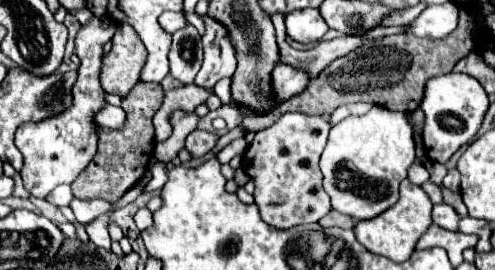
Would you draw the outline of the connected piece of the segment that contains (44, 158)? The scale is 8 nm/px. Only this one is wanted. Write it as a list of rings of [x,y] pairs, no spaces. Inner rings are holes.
[[[92,17],[75,38],[75,54],[80,58],[78,79],[72,87],[72,105],[54,117],[42,121],[22,123],[16,131],[16,147],[24,155],[24,167],[20,169],[24,187],[34,197],[46,197],[62,183],[72,185],[80,171],[92,161],[98,147],[98,125],[94,115],[106,107],[106,91],[100,85],[102,69],[102,45],[111,41],[116,33],[116,23],[108,17]]]

